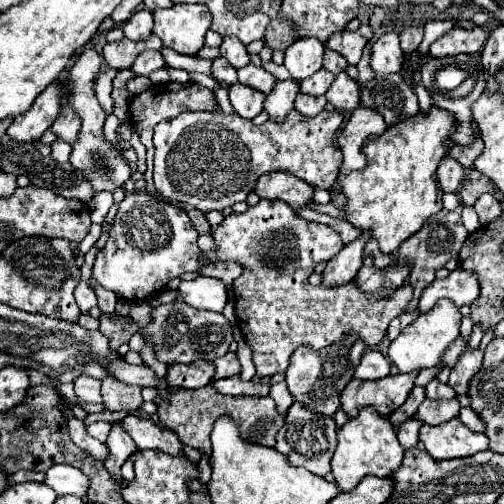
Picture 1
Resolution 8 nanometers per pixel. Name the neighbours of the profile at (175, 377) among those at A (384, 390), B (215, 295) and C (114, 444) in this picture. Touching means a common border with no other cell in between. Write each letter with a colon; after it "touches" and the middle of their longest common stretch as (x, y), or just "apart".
A: apart
B: apart
C: apart

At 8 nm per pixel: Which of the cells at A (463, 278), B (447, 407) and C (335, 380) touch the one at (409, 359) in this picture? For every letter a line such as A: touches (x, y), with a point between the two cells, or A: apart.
A: touches (440, 300)
B: apart
C: apart

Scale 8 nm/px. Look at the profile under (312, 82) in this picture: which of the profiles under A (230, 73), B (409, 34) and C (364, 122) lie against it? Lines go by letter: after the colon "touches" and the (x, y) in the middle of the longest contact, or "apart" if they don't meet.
A: apart
B: apart
C: apart

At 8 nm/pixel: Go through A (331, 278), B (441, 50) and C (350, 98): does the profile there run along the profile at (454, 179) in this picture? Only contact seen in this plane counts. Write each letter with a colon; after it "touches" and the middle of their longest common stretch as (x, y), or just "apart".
A: apart
B: apart
C: apart

